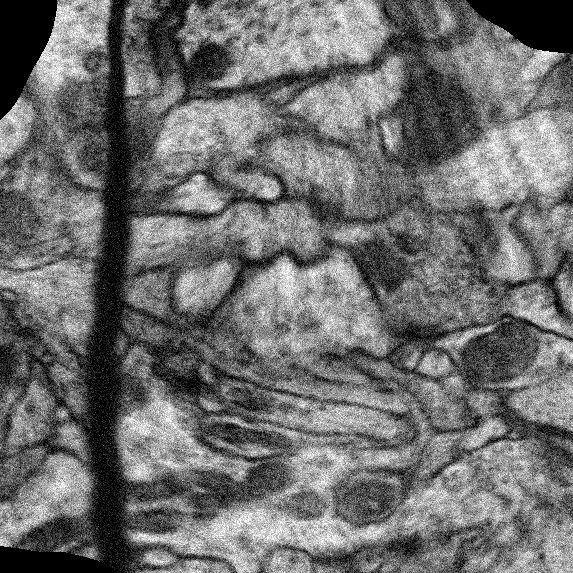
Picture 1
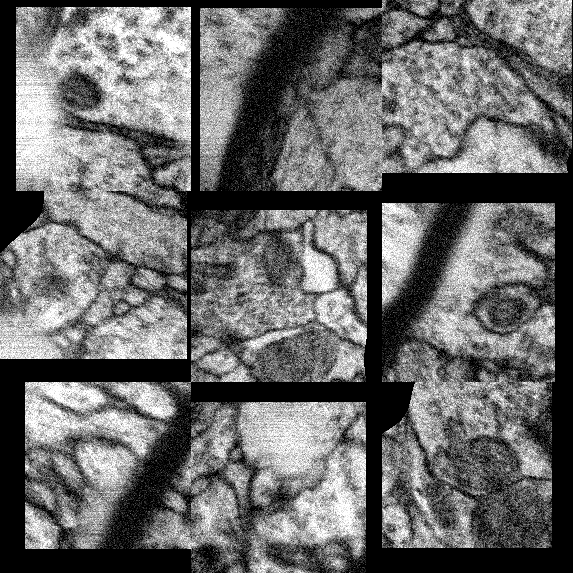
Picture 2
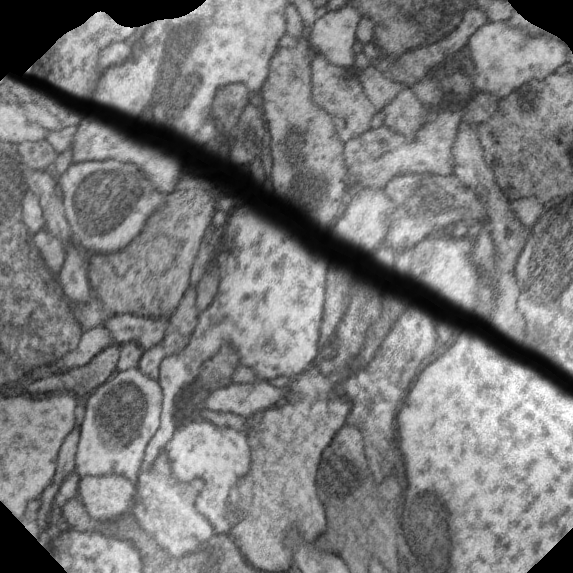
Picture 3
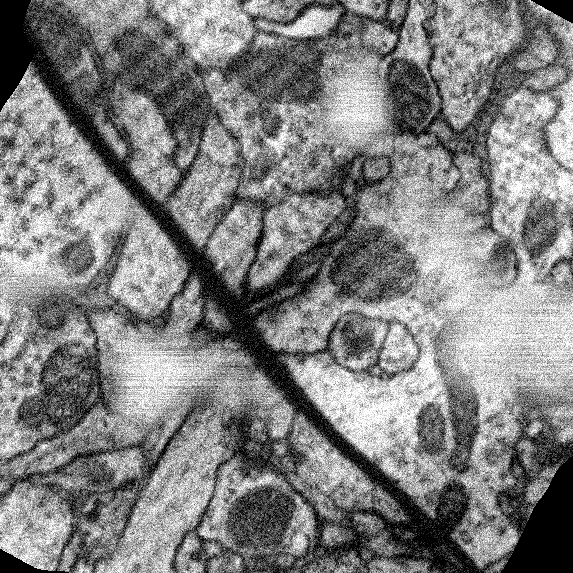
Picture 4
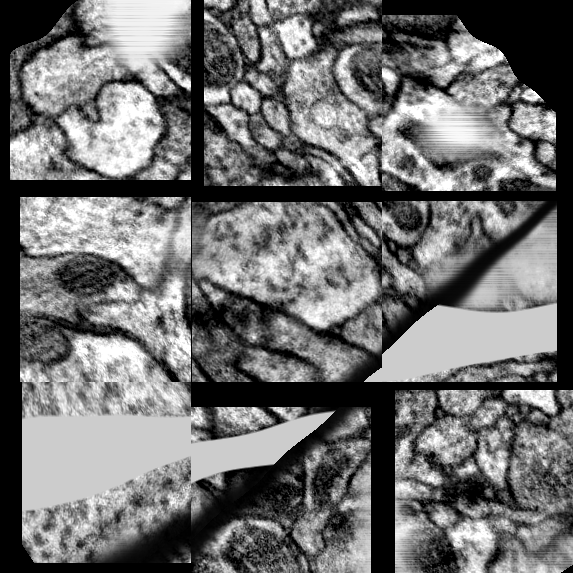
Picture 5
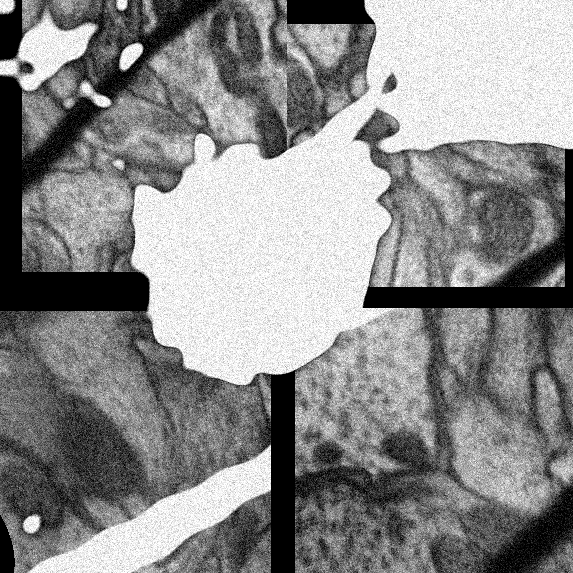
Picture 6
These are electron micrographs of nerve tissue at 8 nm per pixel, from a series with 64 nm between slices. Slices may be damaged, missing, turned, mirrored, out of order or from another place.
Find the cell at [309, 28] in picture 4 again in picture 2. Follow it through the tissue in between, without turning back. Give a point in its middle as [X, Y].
[334, 311]

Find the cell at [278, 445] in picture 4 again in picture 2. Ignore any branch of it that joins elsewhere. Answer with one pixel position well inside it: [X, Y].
[135, 294]

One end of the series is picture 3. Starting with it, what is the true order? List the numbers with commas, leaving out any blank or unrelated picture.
3, 5, 6, 1, 2, 4

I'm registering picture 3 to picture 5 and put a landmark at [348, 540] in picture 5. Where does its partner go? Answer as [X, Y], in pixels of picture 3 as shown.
[520, 161]

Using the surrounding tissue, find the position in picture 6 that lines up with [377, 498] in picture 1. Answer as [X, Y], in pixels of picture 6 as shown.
[500, 208]

